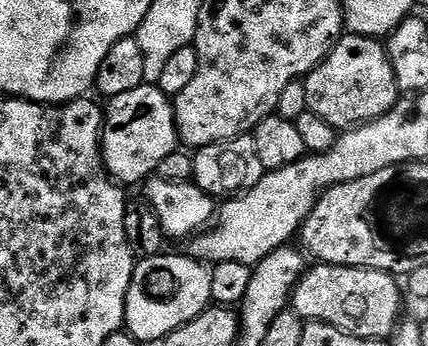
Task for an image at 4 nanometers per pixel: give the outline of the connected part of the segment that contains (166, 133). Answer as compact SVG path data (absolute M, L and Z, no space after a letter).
M144 83L141 87L133 87L133 91L125 91L125 95L110 98L103 118L103 162L112 179L124 187L130 187L140 181L146 182L152 175L158 174L161 163L169 155L177 152L180 144L175 107L172 98L166 97L158 85Z

